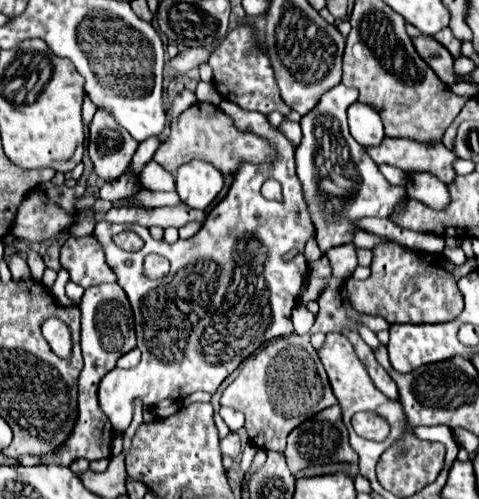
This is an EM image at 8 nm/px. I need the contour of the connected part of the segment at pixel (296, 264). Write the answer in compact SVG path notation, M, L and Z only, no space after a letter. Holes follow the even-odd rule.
M223 100L219 108L233 118L235 126L245 132L253 132L259 136L265 136L271 140L271 144L277 148L277 160L273 164L249 164L245 162L241 170L235 174L235 180L227 192L227 196L207 214L207 220L203 222L201 230L187 238L177 240L175 244L167 244L165 240L157 242L151 238L147 228L141 228L139 224L111 224L111 222L97 222L93 236L99 240L109 268L117 274L117 284L125 290L133 314L135 314L135 330L137 330L137 346L143 352L141 362L135 368L121 369L115 367L111 370L99 386L97 398L103 414L109 418L111 426L117 432L125 432L131 424L133 416L133 400L141 398L143 404L155 406L163 398L179 400L191 392L203 390L213 394L219 384L249 356L253 354L261 344L279 338L289 336L293 332L291 324L291 310L297 304L299 290L307 278L307 260L303 258L303 246L305 242L315 234L315 226L309 218L307 204L303 200L303 190L295 174L295 146L289 144L285 136L277 132L275 126L269 124L269 120L261 112L249 112L239 108L237 104ZM267 178L275 178L283 186L283 200L265 200L261 196L261 184ZM123 230L133 230L143 238L143 248L137 252L125 252L113 242L113 234L119 234ZM289 250L297 250L297 256L293 260L283 260L283 256ZM151 252L157 252L171 262L171 272L163 280L147 280L141 274L143 258Z

